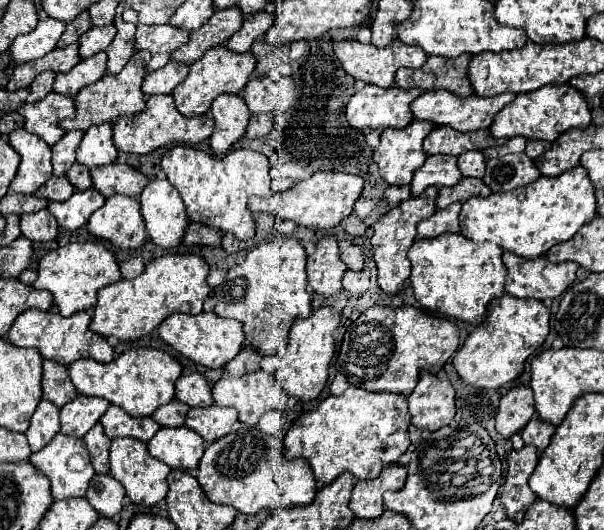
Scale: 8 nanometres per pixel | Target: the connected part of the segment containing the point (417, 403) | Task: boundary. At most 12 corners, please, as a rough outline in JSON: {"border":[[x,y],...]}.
{"border":[[421,371],[409,395],[411,423],[437,431],[455,415],[455,389]]}

